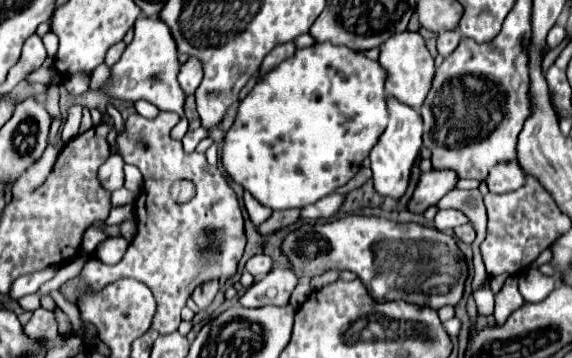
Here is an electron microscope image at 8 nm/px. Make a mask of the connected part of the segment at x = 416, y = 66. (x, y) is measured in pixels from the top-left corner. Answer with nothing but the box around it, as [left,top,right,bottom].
[377,32,435,108]

